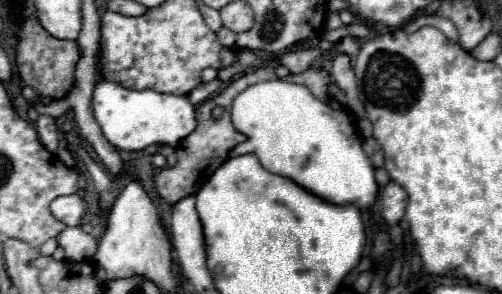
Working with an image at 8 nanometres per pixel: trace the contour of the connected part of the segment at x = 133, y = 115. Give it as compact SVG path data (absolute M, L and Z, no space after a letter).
M101 81L93 91L93 113L105 139L123 151L141 151L149 145L177 147L197 127L195 105L181 95L125 89L113 81Z

